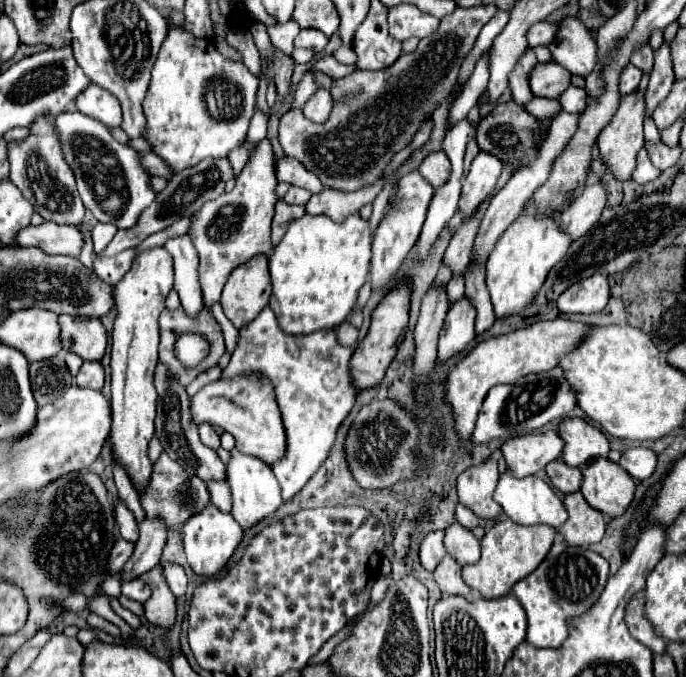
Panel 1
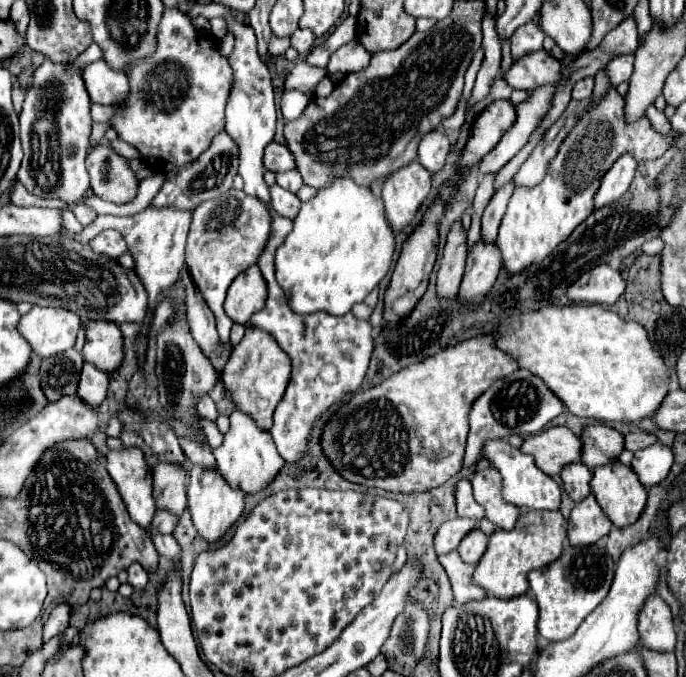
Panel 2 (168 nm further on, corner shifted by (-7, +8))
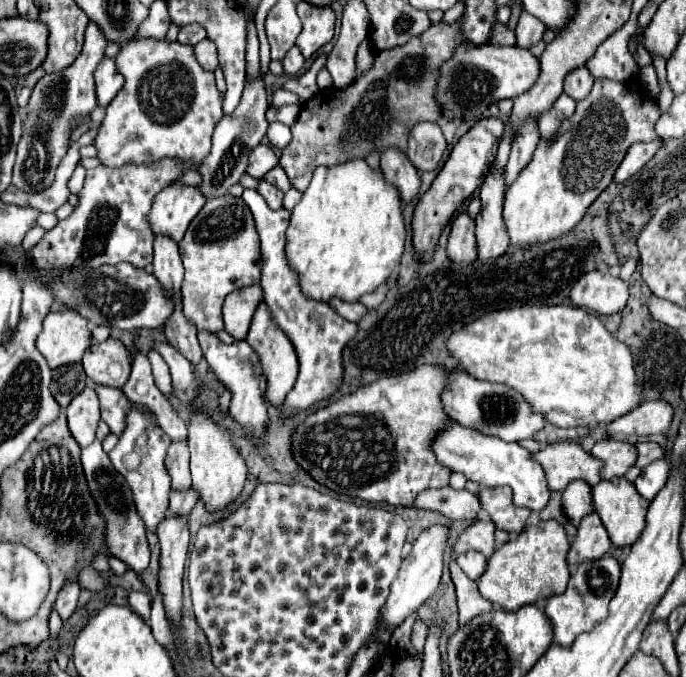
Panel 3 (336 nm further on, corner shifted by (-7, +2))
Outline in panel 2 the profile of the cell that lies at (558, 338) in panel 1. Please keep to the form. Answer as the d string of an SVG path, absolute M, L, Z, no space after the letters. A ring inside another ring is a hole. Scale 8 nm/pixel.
M481 334L465 340L457 346L445 348L435 356L425 358L417 366L407 366L401 374L393 374L387 382L381 382L365 392L359 392L345 404L323 430L323 450L339 474L355 484L367 488L381 488L389 492L427 492L441 486L457 474L463 466L465 442L469 432L469 412L473 402L491 388L491 384L507 374L519 370L519 364L511 354L497 348L497 336ZM389 402L399 412L399 416L389 416Z

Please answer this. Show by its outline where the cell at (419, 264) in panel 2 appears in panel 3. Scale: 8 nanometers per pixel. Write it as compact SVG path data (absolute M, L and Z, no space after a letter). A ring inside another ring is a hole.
M483 118L453 146L445 166L441 168L441 172L433 180L431 188L421 196L421 200L415 206L413 244L415 244L417 252L427 254L429 248L433 248L437 244L439 234L445 228L445 224L459 210L459 206L479 188L481 180L485 178L485 172L495 162L501 134L503 134L503 122L499 118Z

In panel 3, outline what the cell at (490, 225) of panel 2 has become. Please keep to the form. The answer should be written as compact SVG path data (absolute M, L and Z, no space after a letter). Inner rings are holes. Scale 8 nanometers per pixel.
M535 118L525 120L525 124L521 124L515 132L515 140L511 144L511 156L507 162L507 184L511 184L517 174L521 172L521 168L525 168L525 164L529 164L529 160L533 158L533 152L537 148L539 142L539 126Z

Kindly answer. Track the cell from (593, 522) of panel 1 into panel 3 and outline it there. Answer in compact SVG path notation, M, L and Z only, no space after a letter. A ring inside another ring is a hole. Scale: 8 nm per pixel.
M593 512L581 520L581 524L577 528L575 544L571 546L569 556L567 556L567 562L573 570L581 562L601 558L609 550L611 550L611 540L607 536L607 530L605 530L603 522L599 520L599 516Z

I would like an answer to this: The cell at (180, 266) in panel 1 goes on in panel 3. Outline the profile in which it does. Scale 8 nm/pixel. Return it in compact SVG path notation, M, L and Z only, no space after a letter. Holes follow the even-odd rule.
M199 332L199 344L203 348L205 360L209 362L213 372L219 376L219 382L223 386L227 386L231 390L231 394L233 394L231 406L229 406L231 416L241 426L247 428L247 436L253 436L255 440L261 440L261 436L265 434L265 424L269 420L267 420L267 400L263 398L267 380L265 380L265 374L261 370L257 352L245 340L227 346L221 340L217 340L211 332Z

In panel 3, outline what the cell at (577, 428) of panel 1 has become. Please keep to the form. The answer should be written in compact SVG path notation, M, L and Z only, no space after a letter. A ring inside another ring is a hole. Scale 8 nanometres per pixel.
M601 440L591 450L593 456L605 462L605 468L601 470L603 480L613 480L625 476L625 472L635 466L637 460L637 448L629 442L617 442L617 440Z

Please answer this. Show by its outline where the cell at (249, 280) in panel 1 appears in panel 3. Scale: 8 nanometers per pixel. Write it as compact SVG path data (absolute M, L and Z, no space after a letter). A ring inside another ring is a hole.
M259 284L231 292L223 306L225 332L229 332L235 340L245 340L251 318L257 310L257 302L261 302L261 298L263 298L263 290Z

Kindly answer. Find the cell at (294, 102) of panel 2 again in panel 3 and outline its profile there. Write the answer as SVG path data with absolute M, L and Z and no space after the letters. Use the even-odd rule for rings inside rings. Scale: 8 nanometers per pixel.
M273 122L267 128L267 138L269 138L271 148L283 150L289 144L289 140L291 140L291 130L289 130L289 126L285 126L281 122Z

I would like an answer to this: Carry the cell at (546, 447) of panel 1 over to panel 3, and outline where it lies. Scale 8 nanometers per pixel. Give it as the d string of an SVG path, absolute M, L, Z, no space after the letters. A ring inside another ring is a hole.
M577 442L547 444L533 458L543 466L549 490L563 492L573 480L585 480L589 486L601 482L603 462L585 452Z

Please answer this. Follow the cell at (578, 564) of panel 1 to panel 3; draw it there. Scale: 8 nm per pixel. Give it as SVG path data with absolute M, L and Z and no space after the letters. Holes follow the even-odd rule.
M603 556L601 560L591 560L585 564L579 564L579 568L573 570L571 580L567 584L567 590L563 594L551 596L545 608L545 614L549 616L555 632L555 642L569 648L573 640L583 634L591 632L595 624L605 620L609 616L609 602L617 592L621 576L621 564L613 556Z

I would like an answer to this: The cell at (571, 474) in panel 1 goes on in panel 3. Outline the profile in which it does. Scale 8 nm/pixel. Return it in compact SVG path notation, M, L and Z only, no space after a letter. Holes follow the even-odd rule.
M575 480L569 484L569 488L563 492L563 510L567 518L579 526L581 518L589 516L593 512L593 500L591 500L591 488L583 480Z

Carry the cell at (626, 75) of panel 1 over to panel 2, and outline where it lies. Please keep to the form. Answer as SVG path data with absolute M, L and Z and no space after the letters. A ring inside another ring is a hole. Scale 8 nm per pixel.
M621 54L621 56L615 56L607 64L607 74L609 74L609 80L613 82L613 86L619 86L621 82L627 82L631 78L633 62L635 62L635 56Z

